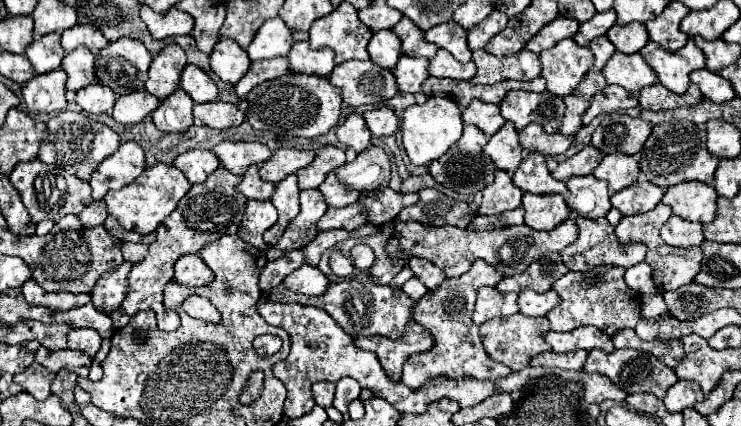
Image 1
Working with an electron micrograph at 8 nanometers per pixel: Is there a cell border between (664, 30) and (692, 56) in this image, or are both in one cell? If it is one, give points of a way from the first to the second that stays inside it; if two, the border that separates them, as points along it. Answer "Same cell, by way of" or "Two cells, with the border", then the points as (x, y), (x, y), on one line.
Two cells, with the border (649, 40), (658, 43), (660, 47), (668, 51), (677, 51), (684, 47), (689, 38)

